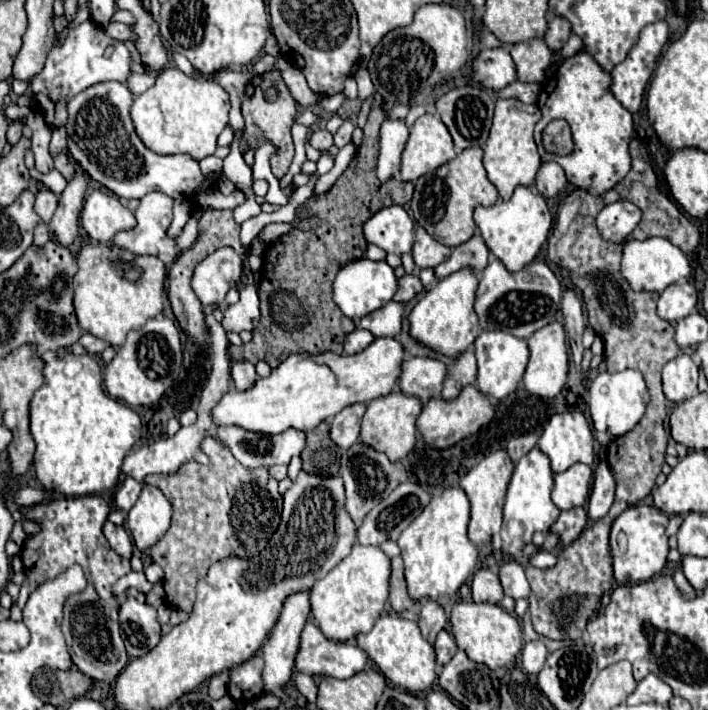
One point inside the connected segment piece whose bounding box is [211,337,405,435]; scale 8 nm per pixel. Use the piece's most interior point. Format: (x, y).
(300, 393)

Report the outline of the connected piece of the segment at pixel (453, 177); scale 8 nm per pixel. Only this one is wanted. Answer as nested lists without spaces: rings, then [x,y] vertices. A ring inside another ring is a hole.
[[[471,147],[463,149],[455,159],[447,161],[439,169],[425,173],[415,183],[415,193],[411,199],[411,211],[415,221],[437,241],[441,241],[447,247],[457,247],[465,241],[469,241],[475,233],[475,221],[473,221],[473,209],[477,205],[493,205],[497,201],[497,189],[487,179],[485,167],[483,167],[483,149]]]

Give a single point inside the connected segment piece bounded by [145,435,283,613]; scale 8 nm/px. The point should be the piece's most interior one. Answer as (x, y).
(200, 534)

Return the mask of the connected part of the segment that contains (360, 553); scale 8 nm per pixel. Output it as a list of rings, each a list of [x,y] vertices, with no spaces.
[[[355,543],[351,553],[319,579],[311,591],[311,611],[321,633],[331,641],[349,641],[357,633],[369,633],[385,609],[389,597],[391,559],[381,547],[365,547]]]

